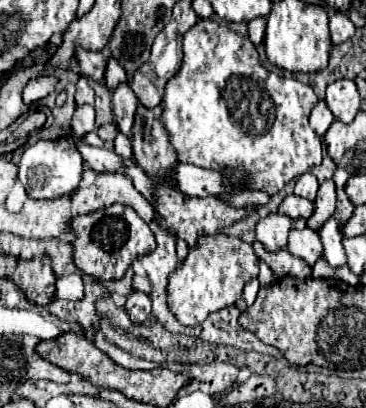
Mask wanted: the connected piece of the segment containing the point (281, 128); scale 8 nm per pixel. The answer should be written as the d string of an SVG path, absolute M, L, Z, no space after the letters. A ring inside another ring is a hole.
M201 19L185 33L183 53L183 65L179 73L167 81L161 101L163 127L181 163L193 163L213 171L241 167L247 173L249 189L269 195L279 193L291 179L307 173L311 167L321 165L322 138L309 127L309 113L319 101L311 85L287 75L269 73L247 37L211 19Z

